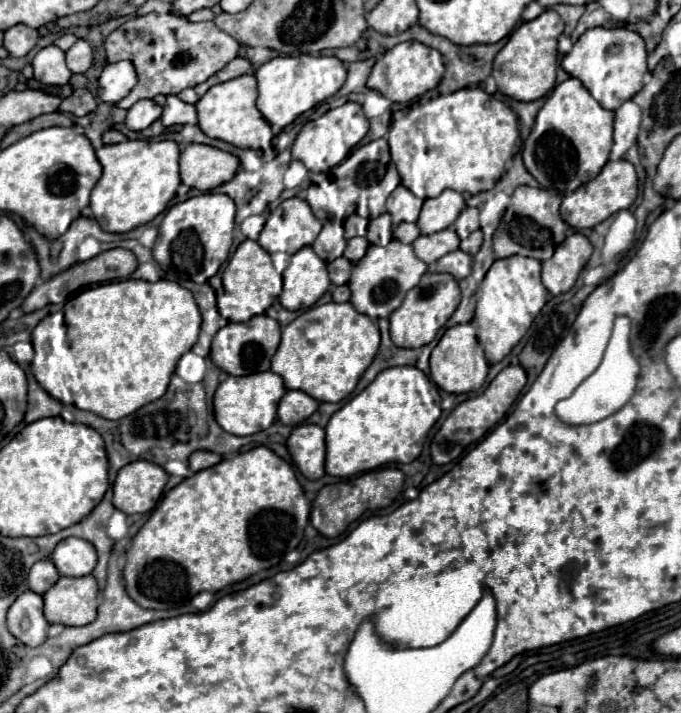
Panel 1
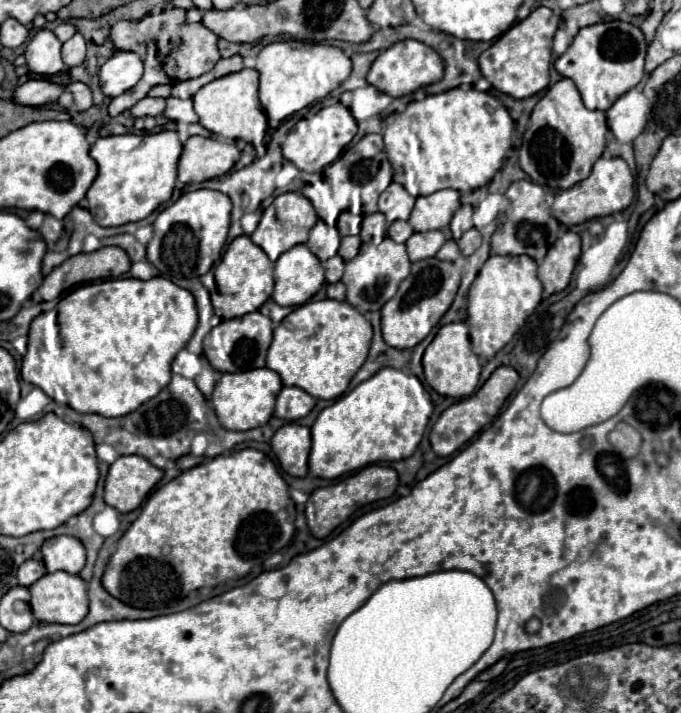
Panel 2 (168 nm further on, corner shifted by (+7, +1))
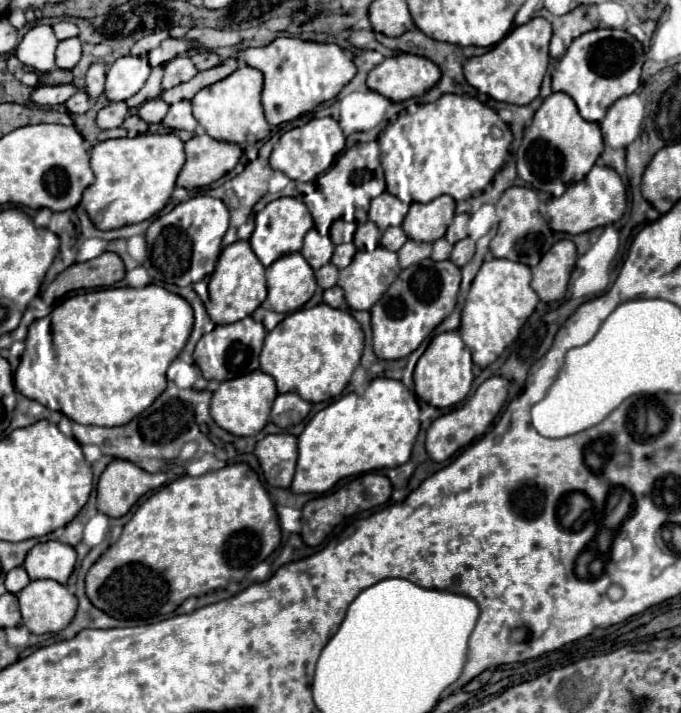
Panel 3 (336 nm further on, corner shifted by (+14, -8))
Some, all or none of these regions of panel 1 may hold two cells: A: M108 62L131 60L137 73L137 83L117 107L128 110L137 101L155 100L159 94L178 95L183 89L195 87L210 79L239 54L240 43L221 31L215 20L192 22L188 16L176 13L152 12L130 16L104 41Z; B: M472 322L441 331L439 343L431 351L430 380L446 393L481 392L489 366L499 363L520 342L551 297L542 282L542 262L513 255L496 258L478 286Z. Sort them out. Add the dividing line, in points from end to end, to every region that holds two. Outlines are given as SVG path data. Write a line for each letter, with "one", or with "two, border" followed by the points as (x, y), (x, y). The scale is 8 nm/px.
A: one
B: two, border (472, 322), (478, 343), (483, 349), (485, 359), (490, 364)

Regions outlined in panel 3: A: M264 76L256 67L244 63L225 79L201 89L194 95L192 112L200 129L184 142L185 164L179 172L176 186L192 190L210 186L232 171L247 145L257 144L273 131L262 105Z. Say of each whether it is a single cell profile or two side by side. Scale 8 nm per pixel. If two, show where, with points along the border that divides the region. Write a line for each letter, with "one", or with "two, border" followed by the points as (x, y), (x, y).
A: two, border (200, 130), (205, 131), (218, 140), (234, 142), (243, 147)

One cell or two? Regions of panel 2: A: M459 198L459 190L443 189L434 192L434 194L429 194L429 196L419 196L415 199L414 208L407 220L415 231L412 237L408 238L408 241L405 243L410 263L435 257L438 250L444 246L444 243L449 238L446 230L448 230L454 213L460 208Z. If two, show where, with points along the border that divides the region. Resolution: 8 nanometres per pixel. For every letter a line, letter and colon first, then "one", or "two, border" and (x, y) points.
A: two, border (445, 230), (429, 230), (414, 231)

